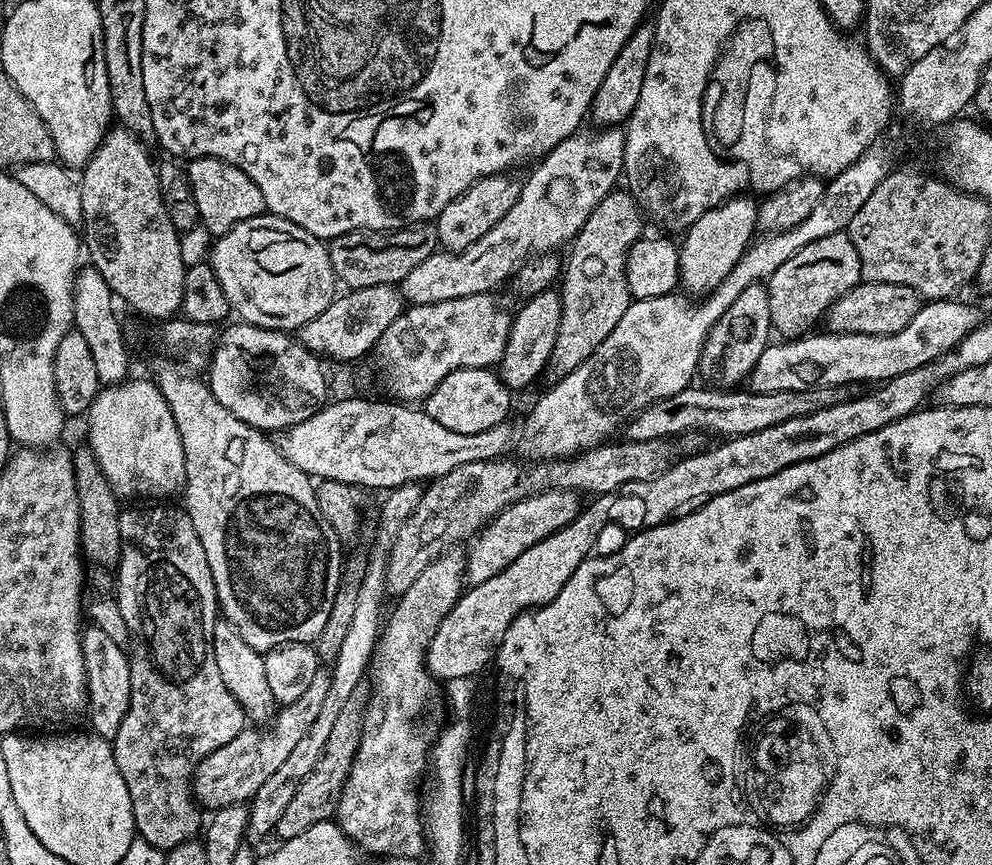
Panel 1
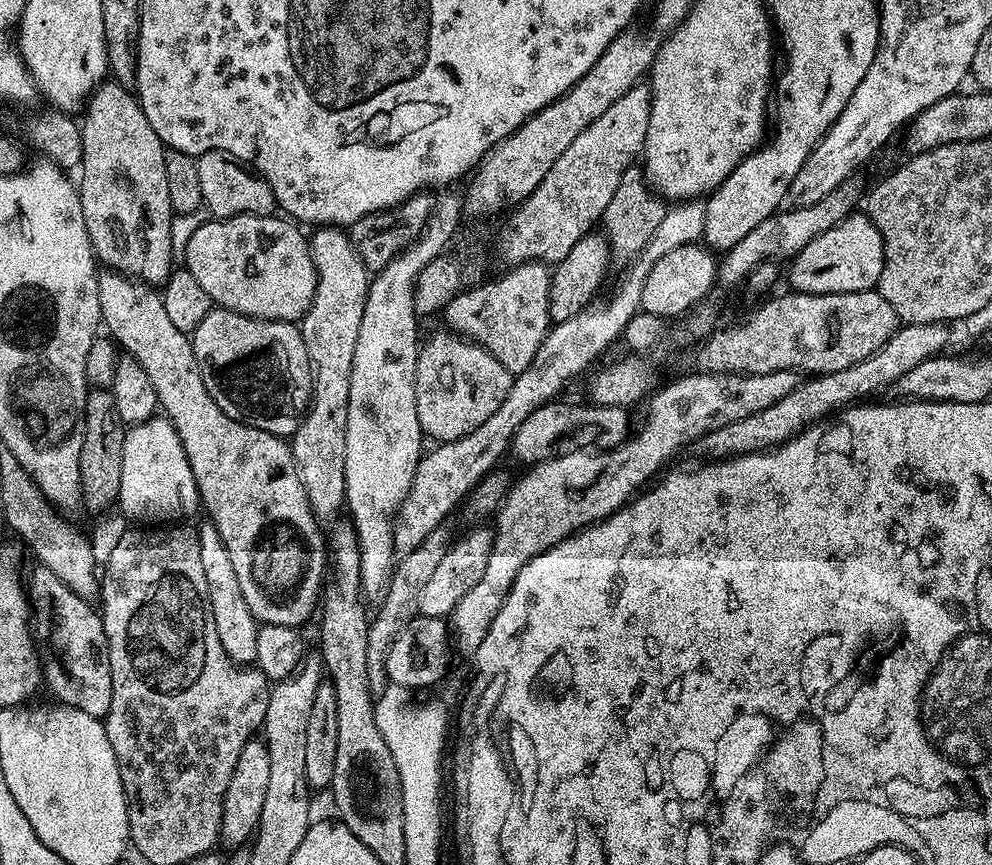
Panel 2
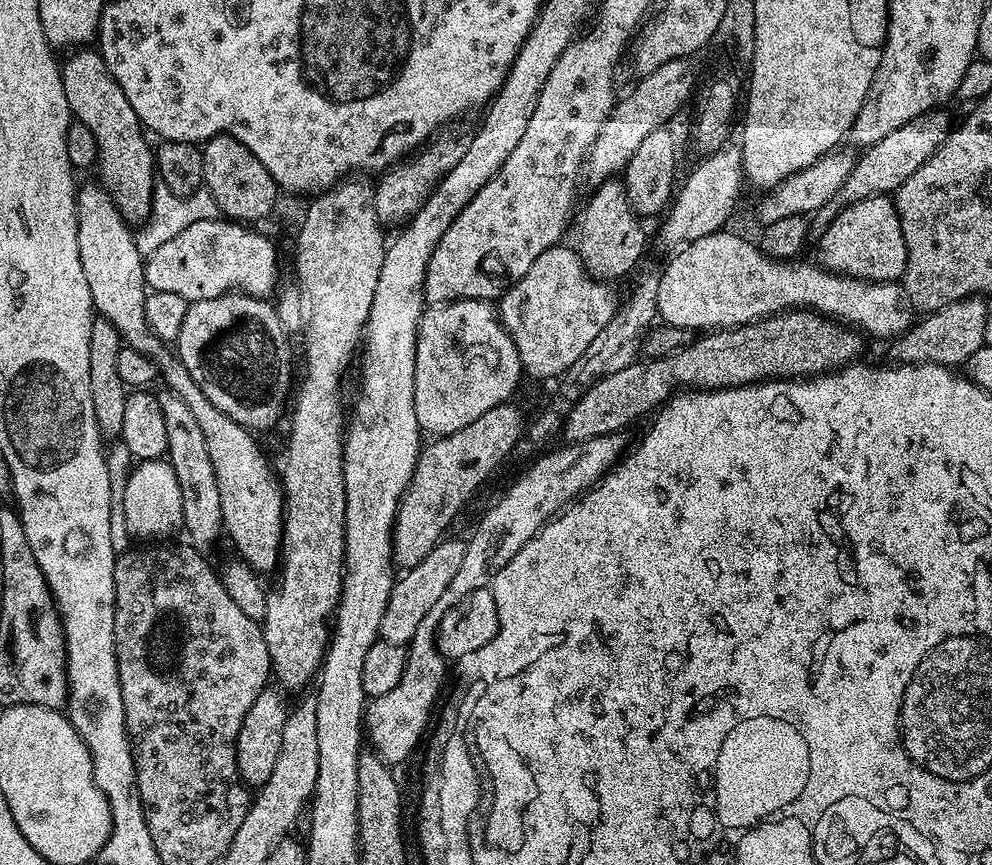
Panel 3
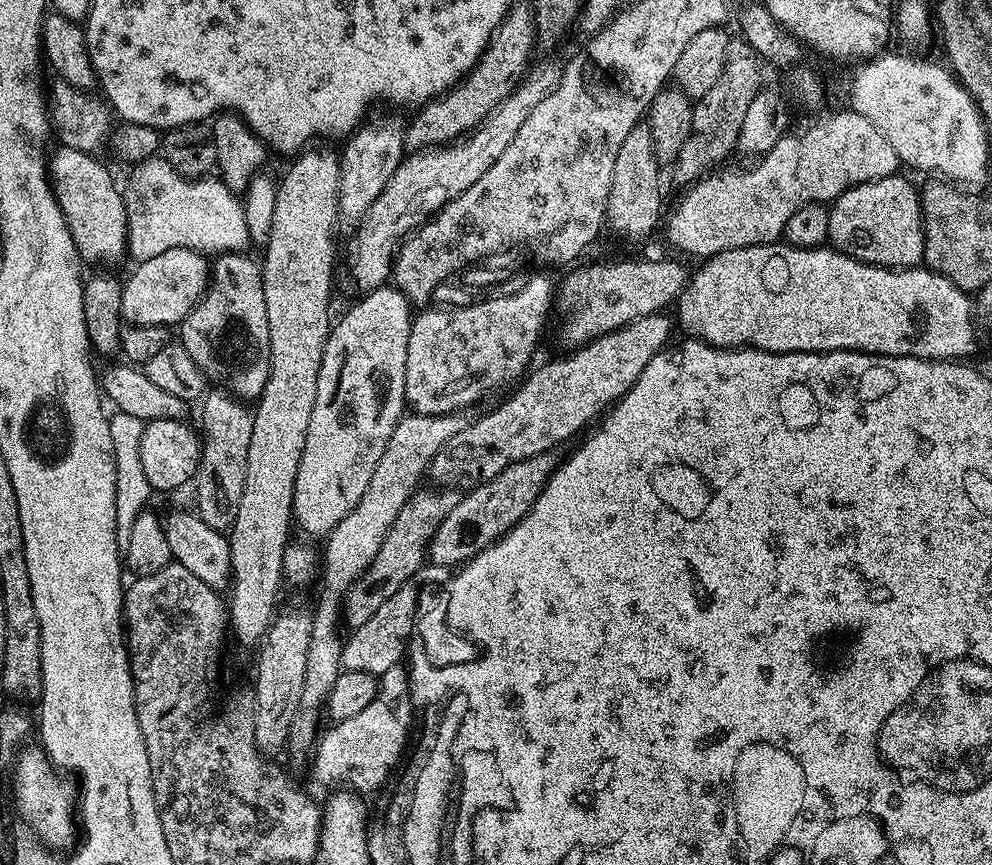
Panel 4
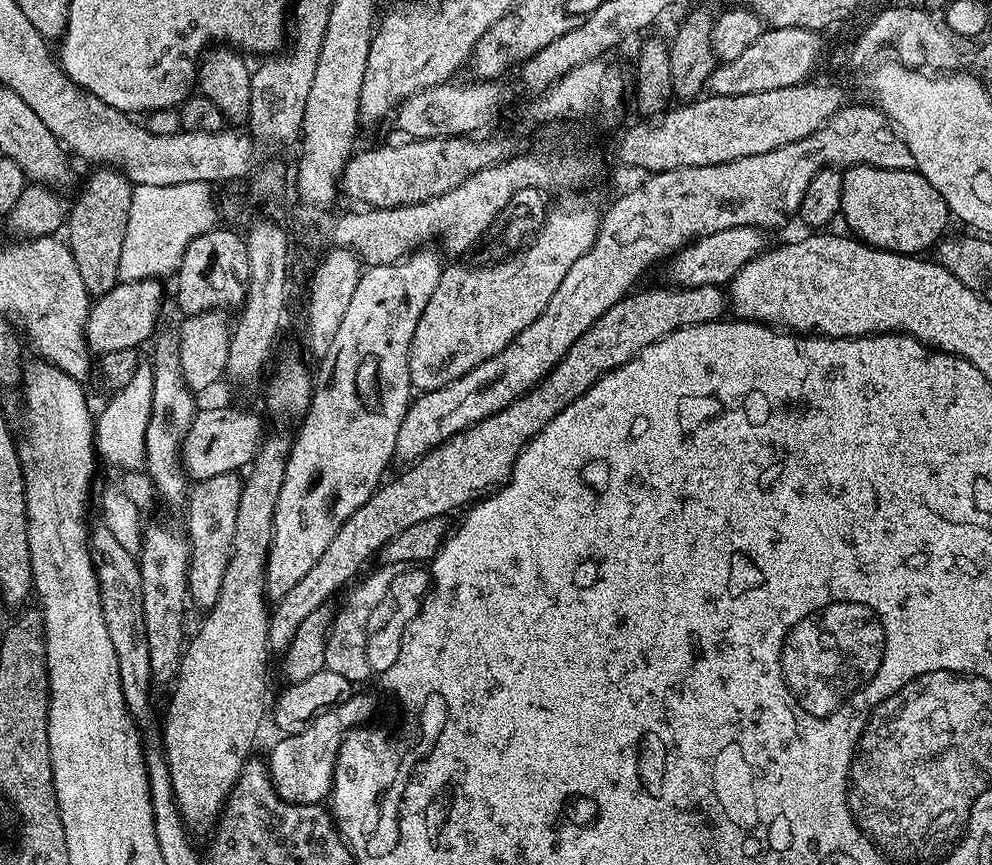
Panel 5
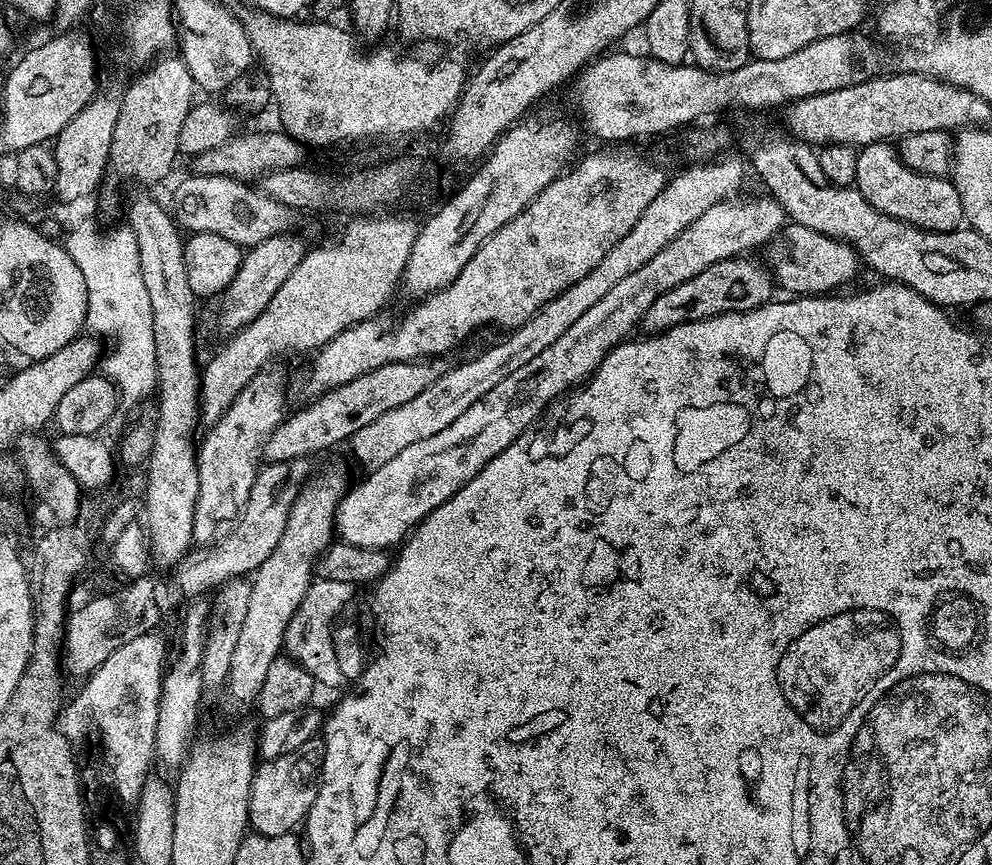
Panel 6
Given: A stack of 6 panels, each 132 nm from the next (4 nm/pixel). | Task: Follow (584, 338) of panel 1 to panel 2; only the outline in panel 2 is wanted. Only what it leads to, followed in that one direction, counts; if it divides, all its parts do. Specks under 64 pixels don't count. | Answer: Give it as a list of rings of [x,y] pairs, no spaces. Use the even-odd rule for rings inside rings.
[[[643,167],[628,168],[626,174],[622,174],[622,182],[618,182],[618,190],[614,190],[614,198],[610,198],[602,217],[602,234],[608,240],[611,259],[615,263],[617,260],[621,266],[638,259],[650,238],[654,238],[654,230],[658,230],[658,222],[662,222],[665,211],[666,201],[650,187]]]

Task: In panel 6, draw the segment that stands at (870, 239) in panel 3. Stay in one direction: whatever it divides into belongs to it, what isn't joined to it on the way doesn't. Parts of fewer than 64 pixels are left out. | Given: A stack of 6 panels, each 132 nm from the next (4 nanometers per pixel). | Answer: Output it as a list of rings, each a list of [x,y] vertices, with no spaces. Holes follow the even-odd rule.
[[[888,142],[863,145],[857,151],[856,157],[858,174],[854,187],[864,195],[866,202],[870,202],[870,206],[882,210],[882,214],[890,214],[890,218],[898,218],[902,222],[913,224],[915,228],[925,228],[927,232],[952,232],[961,227],[964,220],[962,198],[958,198],[958,190],[951,179],[943,176],[923,176],[910,170],[910,166],[900,161],[899,151]]]

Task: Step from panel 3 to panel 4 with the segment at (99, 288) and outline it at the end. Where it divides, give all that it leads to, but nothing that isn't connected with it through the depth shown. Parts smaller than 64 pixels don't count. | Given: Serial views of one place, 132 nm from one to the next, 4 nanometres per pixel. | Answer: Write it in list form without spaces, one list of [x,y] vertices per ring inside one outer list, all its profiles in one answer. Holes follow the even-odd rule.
[[[63,146],[57,147],[57,152],[50,156],[50,179],[52,192],[56,195],[58,206],[66,218],[66,226],[74,238],[74,246],[78,250],[81,261],[88,260],[92,266],[112,266],[120,259],[125,259],[128,247],[128,223],[126,222],[126,206],[123,191],[116,188],[116,180],[112,172],[99,159],[99,155],[82,150],[74,150]]]

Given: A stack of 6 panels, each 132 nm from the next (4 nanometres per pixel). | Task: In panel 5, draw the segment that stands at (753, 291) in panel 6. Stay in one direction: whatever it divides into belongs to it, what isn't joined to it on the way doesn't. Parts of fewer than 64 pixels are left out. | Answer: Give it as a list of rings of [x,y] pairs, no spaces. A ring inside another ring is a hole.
[[[717,285],[697,288],[676,286],[671,290],[673,292],[637,291],[625,296],[606,314],[602,314],[602,318],[598,318],[598,322],[594,322],[594,326],[586,330],[586,334],[582,334],[574,346],[570,346],[567,354],[535,388],[519,396],[501,412],[486,417],[465,432],[451,436],[432,451],[425,452],[409,467],[413,468],[402,473],[397,480],[389,479],[381,483],[375,494],[358,510],[354,510],[354,514],[350,514],[314,570],[310,570],[310,574],[306,574],[306,578],[302,578],[294,590],[279,597],[277,604],[280,605],[271,609],[268,622],[269,649],[273,653],[283,653],[294,634],[298,634],[298,626],[302,626],[306,614],[310,614],[310,610],[319,604],[331,601],[331,596],[351,576],[359,577],[360,567],[379,548],[387,549],[396,536],[426,522],[428,518],[444,518],[447,512],[467,509],[507,484],[516,468],[516,459],[529,440],[540,433],[567,404],[583,396],[605,372],[635,360],[641,352],[675,332],[692,328],[695,324],[709,324],[725,315],[726,296],[720,293],[723,291]]]

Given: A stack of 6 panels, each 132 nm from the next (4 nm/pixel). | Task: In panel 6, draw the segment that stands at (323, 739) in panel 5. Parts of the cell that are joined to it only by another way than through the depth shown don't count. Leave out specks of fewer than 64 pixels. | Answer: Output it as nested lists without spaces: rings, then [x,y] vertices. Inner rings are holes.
[[[292,756],[261,763],[256,769],[250,786],[250,808],[248,822],[257,836],[281,836],[299,829],[308,815],[318,788],[315,783],[303,784],[304,764]]]

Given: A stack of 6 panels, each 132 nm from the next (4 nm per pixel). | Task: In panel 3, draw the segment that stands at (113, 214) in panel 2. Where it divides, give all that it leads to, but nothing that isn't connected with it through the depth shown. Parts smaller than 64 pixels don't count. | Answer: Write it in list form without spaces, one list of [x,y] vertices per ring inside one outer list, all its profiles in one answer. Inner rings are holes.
[[[84,46],[68,61],[63,61],[60,77],[66,90],[66,102],[73,117],[90,129],[96,143],[95,171],[100,171],[99,183],[108,191],[108,197],[122,214],[122,218],[132,226],[143,225],[152,209],[152,191],[158,187],[154,148],[140,123],[134,106],[126,99],[122,86],[110,74],[106,62],[99,51],[92,46]]]

